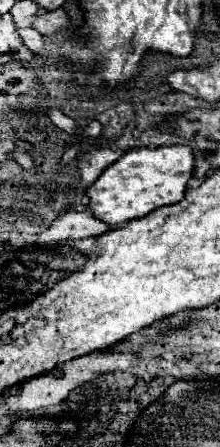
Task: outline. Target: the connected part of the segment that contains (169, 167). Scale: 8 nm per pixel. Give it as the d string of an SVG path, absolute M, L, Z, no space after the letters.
M162 146L162 148L134 148L120 160L108 166L100 178L86 190L90 210L96 218L112 228L150 214L160 206L178 204L184 198L186 184L194 174L194 154L190 146Z

